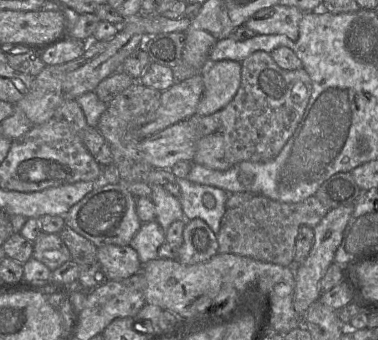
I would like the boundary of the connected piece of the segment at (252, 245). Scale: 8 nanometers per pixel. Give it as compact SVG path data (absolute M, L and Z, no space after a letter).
M254 195L234 208L226 209L217 234L218 252L247 256L282 266L293 266L296 237L301 226L314 228L329 210L314 196L298 203L284 203L263 195Z

